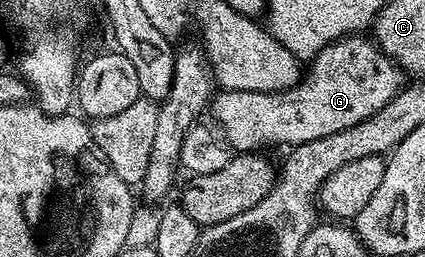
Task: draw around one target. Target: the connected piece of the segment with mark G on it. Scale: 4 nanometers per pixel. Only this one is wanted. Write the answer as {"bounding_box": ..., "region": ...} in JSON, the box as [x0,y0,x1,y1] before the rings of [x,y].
{"bounding_box":[211,34,407,153],"region":[[[355,34],[324,47],[312,59],[310,67],[313,68],[304,72],[301,82],[286,91],[218,90],[212,97],[211,113],[213,111],[214,121],[221,126],[219,131],[224,142],[237,153],[257,153],[263,149],[260,147],[269,147],[272,143],[286,143],[286,148],[292,149],[307,141],[319,141],[319,137],[331,137],[343,129],[351,129],[379,113],[403,89],[407,75],[397,62],[381,52],[372,38],[361,38],[365,37]]]}

